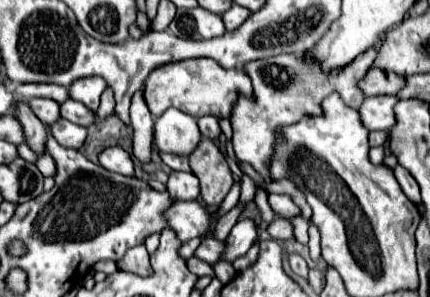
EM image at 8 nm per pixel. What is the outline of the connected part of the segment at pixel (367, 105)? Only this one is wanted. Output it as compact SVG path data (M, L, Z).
M396 96L366 98L358 110L364 126L370 130L388 132L394 126L394 104L398 104Z

